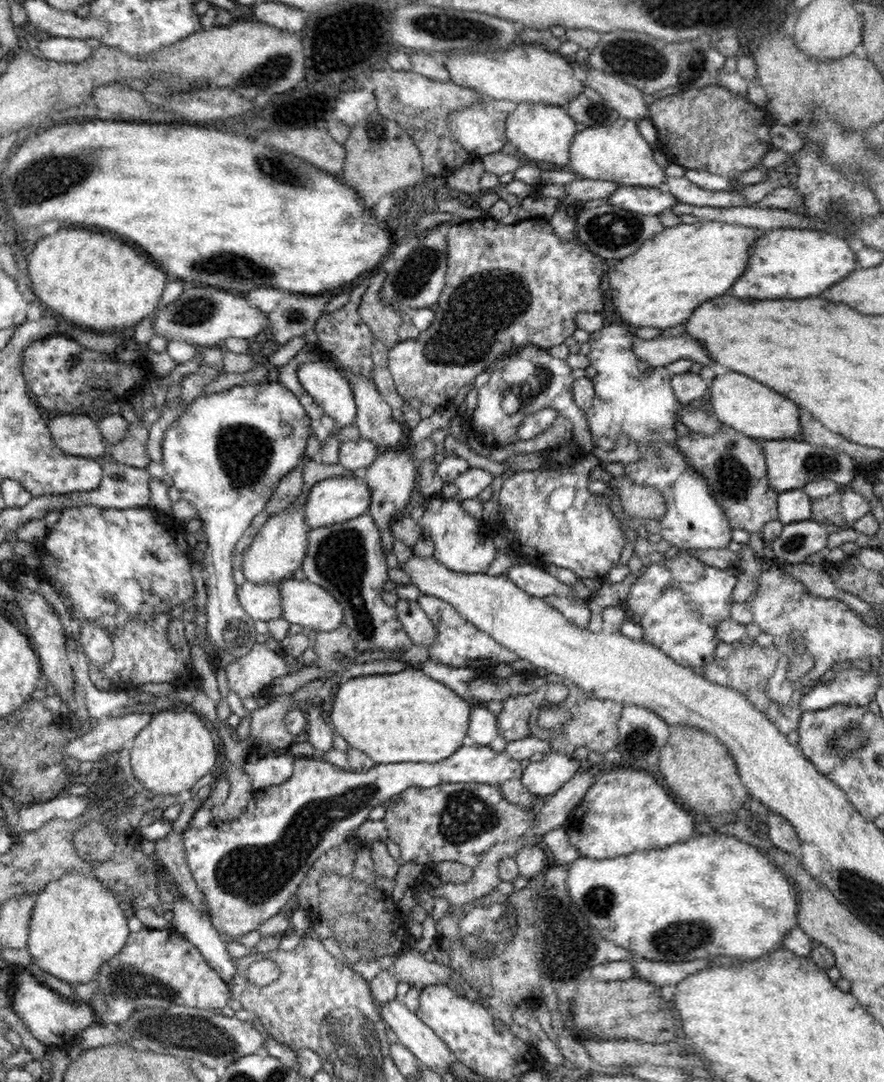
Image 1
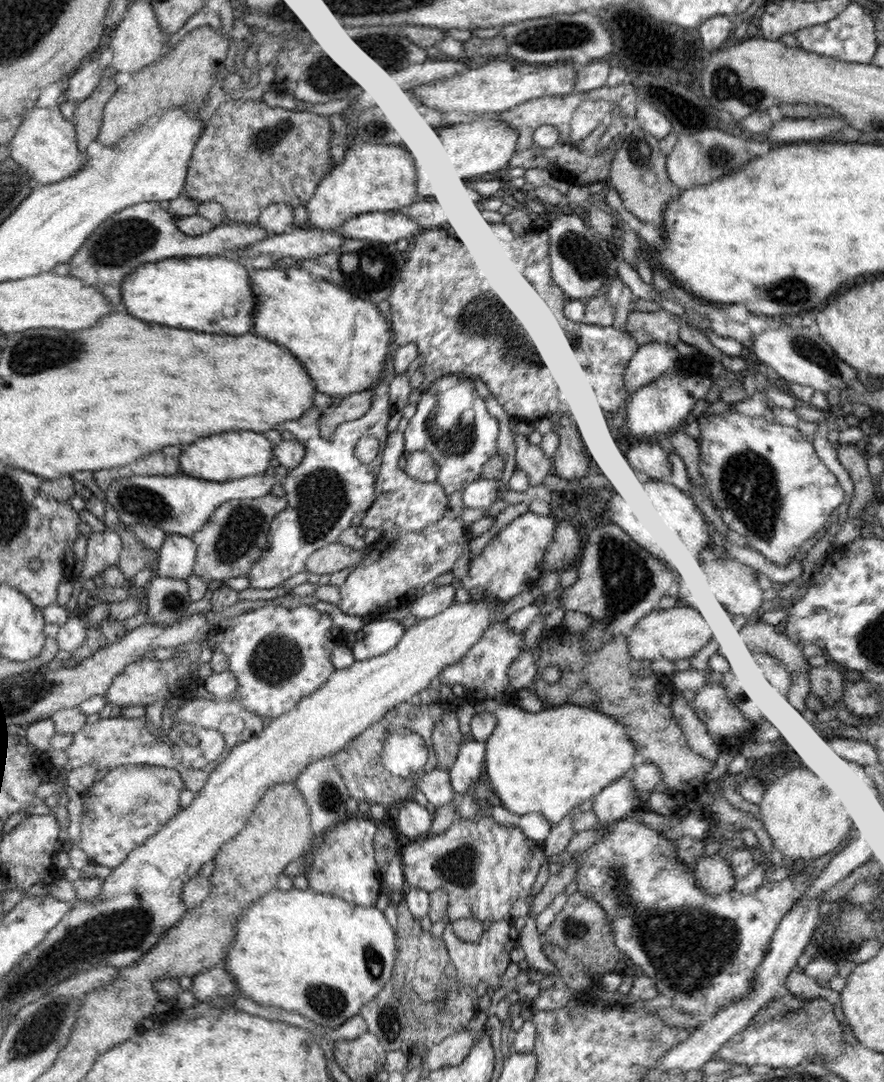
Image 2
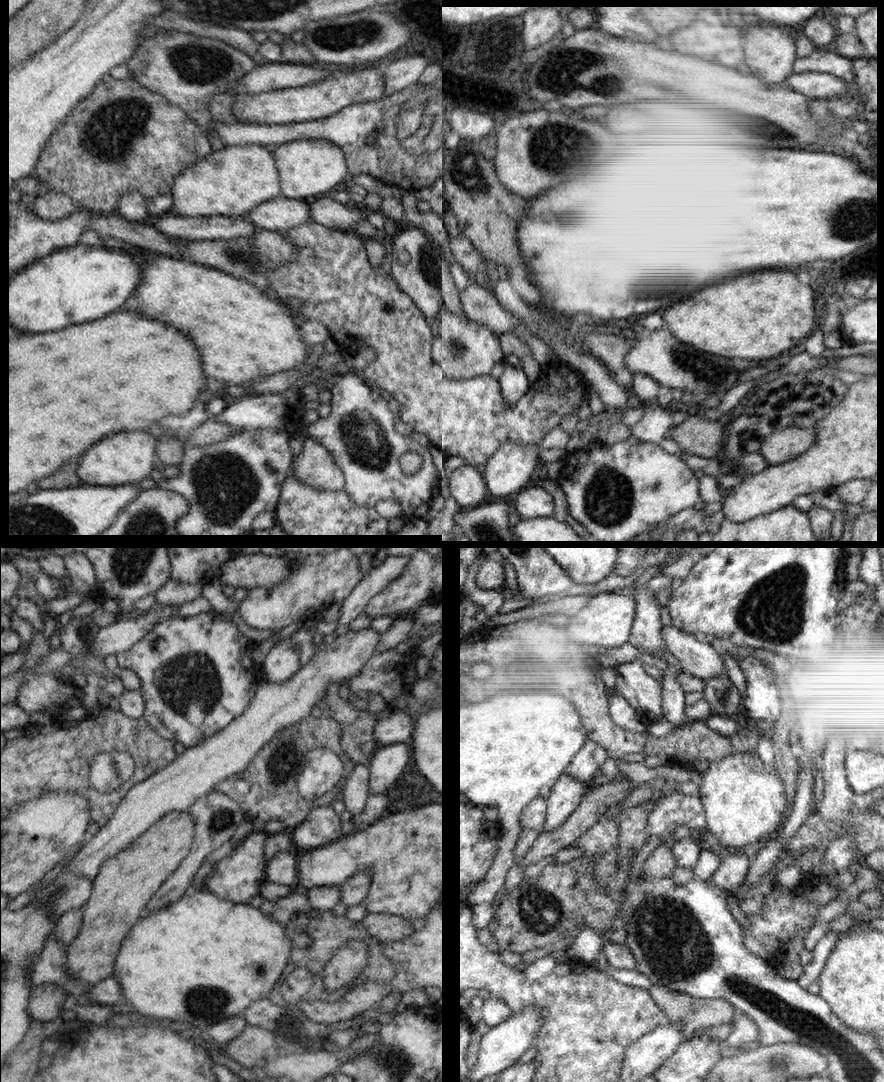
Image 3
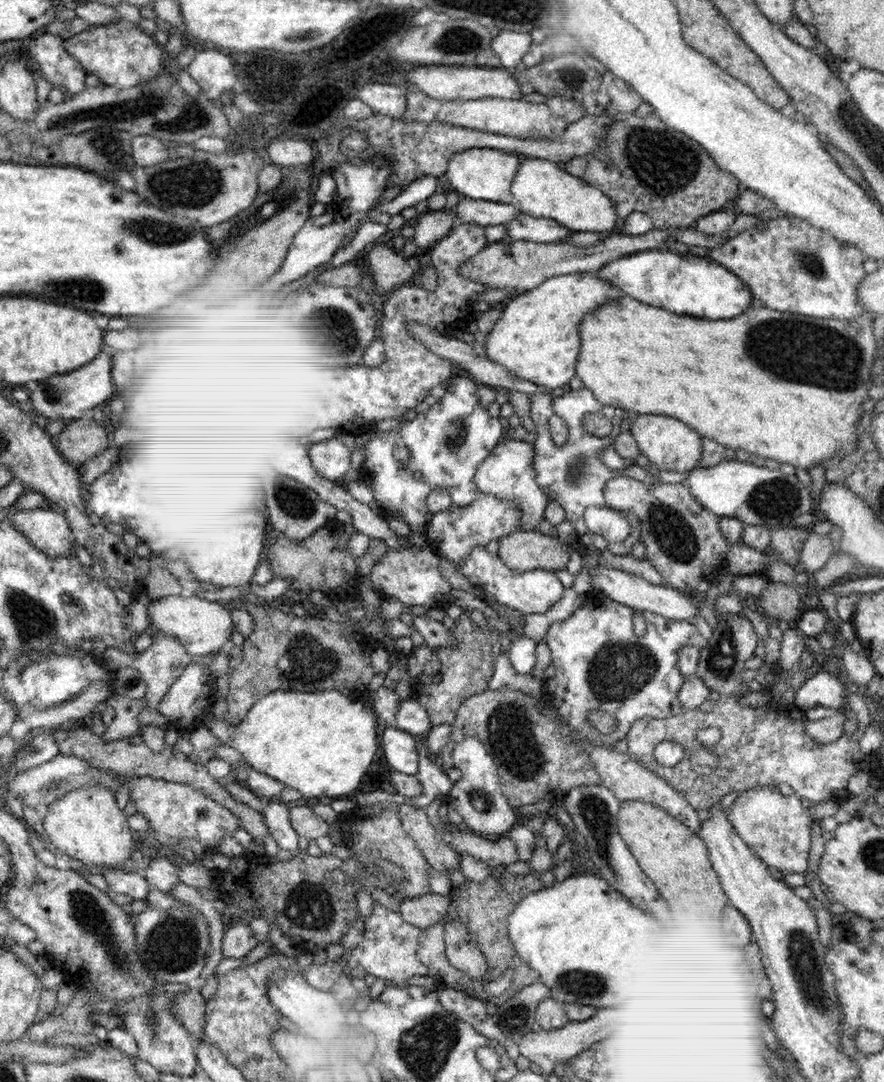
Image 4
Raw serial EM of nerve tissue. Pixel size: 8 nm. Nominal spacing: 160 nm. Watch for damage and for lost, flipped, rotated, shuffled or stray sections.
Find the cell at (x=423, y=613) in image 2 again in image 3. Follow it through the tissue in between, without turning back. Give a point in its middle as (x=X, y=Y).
(x=391, y=568)

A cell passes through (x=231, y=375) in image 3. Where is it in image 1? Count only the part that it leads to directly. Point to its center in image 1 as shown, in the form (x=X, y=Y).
(x=658, y=286)

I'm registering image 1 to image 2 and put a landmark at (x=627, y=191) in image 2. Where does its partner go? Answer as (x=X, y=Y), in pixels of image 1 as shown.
(x=381, y=189)

